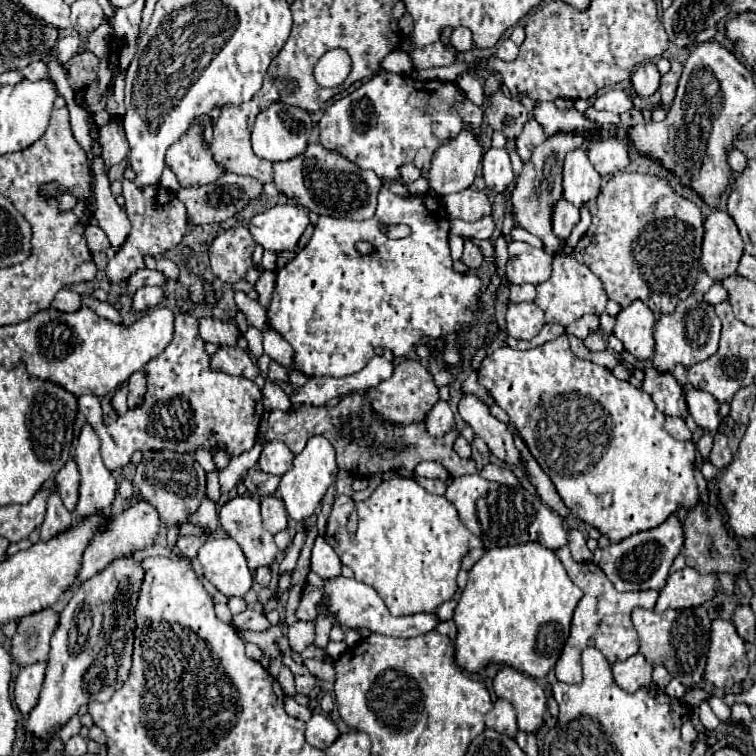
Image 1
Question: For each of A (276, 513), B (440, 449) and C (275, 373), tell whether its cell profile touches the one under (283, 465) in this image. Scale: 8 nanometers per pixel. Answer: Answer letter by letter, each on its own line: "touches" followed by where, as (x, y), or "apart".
A: apart
B: touches (284, 443)
C: apart

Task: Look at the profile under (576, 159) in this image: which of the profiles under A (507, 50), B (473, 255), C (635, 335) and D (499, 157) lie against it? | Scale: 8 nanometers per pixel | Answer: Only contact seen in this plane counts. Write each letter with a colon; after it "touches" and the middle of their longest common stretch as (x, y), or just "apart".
A: apart
B: apart
C: apart
D: apart

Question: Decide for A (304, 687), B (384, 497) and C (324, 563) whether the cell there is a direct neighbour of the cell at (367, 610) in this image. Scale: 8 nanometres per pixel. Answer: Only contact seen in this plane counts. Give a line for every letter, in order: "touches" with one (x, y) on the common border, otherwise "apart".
A: apart
B: touches (386, 604)
C: touches (332, 577)

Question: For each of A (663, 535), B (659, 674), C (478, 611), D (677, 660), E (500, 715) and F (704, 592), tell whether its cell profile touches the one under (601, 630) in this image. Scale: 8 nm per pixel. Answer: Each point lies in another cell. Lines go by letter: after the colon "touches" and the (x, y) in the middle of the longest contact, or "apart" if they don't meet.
A: touches (614, 585)
B: apart
C: touches (574, 608)
D: touches (634, 626)
E: apart
F: touches (656, 599)

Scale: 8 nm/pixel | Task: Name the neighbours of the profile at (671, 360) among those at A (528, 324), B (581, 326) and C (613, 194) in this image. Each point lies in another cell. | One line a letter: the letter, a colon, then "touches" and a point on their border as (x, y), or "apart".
A: apart
B: apart
C: touches (676, 305)

